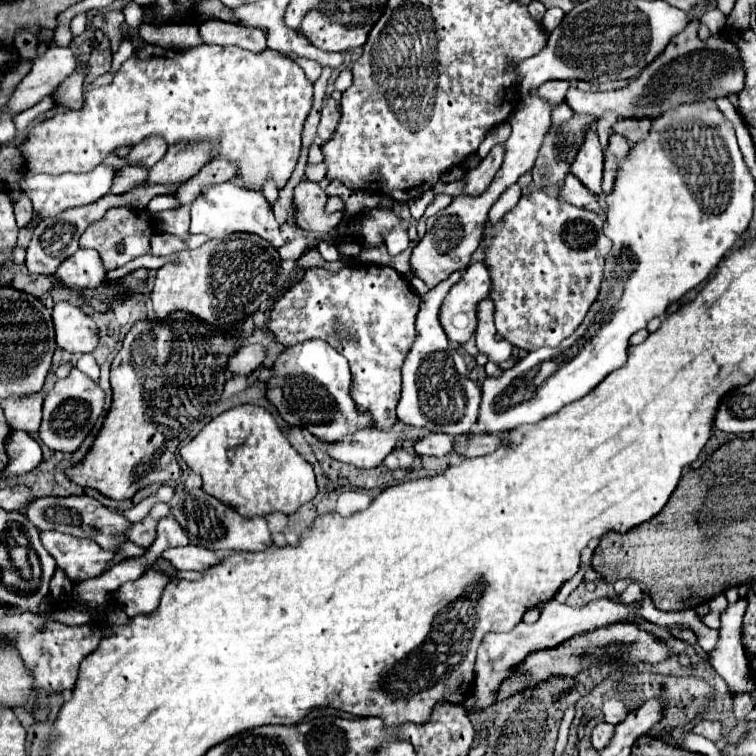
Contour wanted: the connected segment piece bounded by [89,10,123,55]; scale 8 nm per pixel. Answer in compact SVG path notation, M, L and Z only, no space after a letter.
M109 10L109 12L95 12L89 20L91 28L97 28L101 32L105 32L105 36L110 40L110 48L108 52L113 55L119 48L119 42L123 40L123 34L119 32L119 26L123 22L123 12L119 10Z

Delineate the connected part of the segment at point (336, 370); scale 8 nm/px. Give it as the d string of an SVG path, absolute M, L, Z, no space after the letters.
M313 338L313 340L305 340L297 346L287 348L273 364L273 378L267 386L267 398L271 400L271 404L279 410L279 414L283 416L283 420L291 426L299 426L305 428L307 432L311 432L313 436L317 436L323 442L339 442L345 436L351 436L359 430L369 430L375 428L373 418L369 416L367 410L359 410L349 394L351 388L351 372L349 372L349 364L347 360L333 348L329 346L325 340Z

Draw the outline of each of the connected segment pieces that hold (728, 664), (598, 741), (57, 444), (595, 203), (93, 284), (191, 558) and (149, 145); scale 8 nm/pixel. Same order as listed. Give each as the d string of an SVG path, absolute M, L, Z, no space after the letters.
M739 600L737 604L729 606L721 614L719 644L709 654L711 666L725 680L733 698L737 698L743 692L751 692L749 660L741 644L741 622L743 622L745 608L747 608L747 602Z
M601 722L601 724L597 724L597 726L595 726L595 730L593 730L591 744L601 752L603 748L607 748L607 746L609 746L609 742L611 742L613 734L615 734L615 726L613 726L613 724L607 724L607 722Z
M77 368L63 380L57 380L53 390L45 396L43 402L43 422L39 428L39 438L51 448L59 452L75 452L83 440L89 436L97 418L105 412L105 392L93 382L89 376L79 372Z
M567 174L559 198L563 198L565 202L569 202L569 204L573 204L573 206L591 210L591 212L595 212L595 214L601 214L601 212L603 212L599 196L593 194L587 186L583 186L583 182L581 182L579 178L575 178L573 174Z
M77 250L61 262L55 272L57 280L71 290L93 290L105 280L105 268L95 250Z
M181 546L181 548L169 548L161 554L161 558L169 558L177 570L209 570L217 564L221 564L221 556L213 550L205 550L199 546Z
M149 138L149 142L141 142L137 146L131 146L129 154L123 160L129 162L131 166L149 168L163 158L165 150L167 150L167 146L165 146L165 142L161 142L161 138Z

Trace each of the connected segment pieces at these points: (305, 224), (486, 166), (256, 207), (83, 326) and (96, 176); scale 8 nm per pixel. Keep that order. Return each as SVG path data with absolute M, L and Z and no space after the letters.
M303 180L295 186L295 196L293 196L293 204L297 206L299 218L297 218L297 226L303 230L313 230L313 232L321 232L321 234L329 234L335 230L344 213L337 211L331 214L323 212L323 206L327 202L327 194L323 192L323 188L311 180Z
M505 144L493 146L489 156L485 160L481 160L481 164L477 168L467 172L467 176L465 176L467 184L465 184L463 194L481 194L491 184L497 170L501 168L503 156L505 156Z
M223 182L207 186L193 202L191 202L191 234L205 234L215 240L223 240L231 232L253 232L271 242L275 248L283 246L285 240L279 234L279 224L273 216L271 204L265 200L261 192L245 190L235 182Z
M55 302L53 306L53 324L57 346L73 354L91 352L97 346L97 324L91 316L81 312L69 302Z
M99 164L95 170L85 172L85 174L33 174L33 172L25 172L25 176L19 180L19 186L31 198L35 218L33 218L31 224L27 224L25 228L19 230L19 238L17 238L15 248L27 248L29 246L33 230L37 228L37 224L41 220L55 216L55 214L61 214L63 210L69 210L69 208L91 204L91 202L99 200L101 196L105 196L109 192L109 186L111 186L111 180L113 180L113 170L115 168Z

